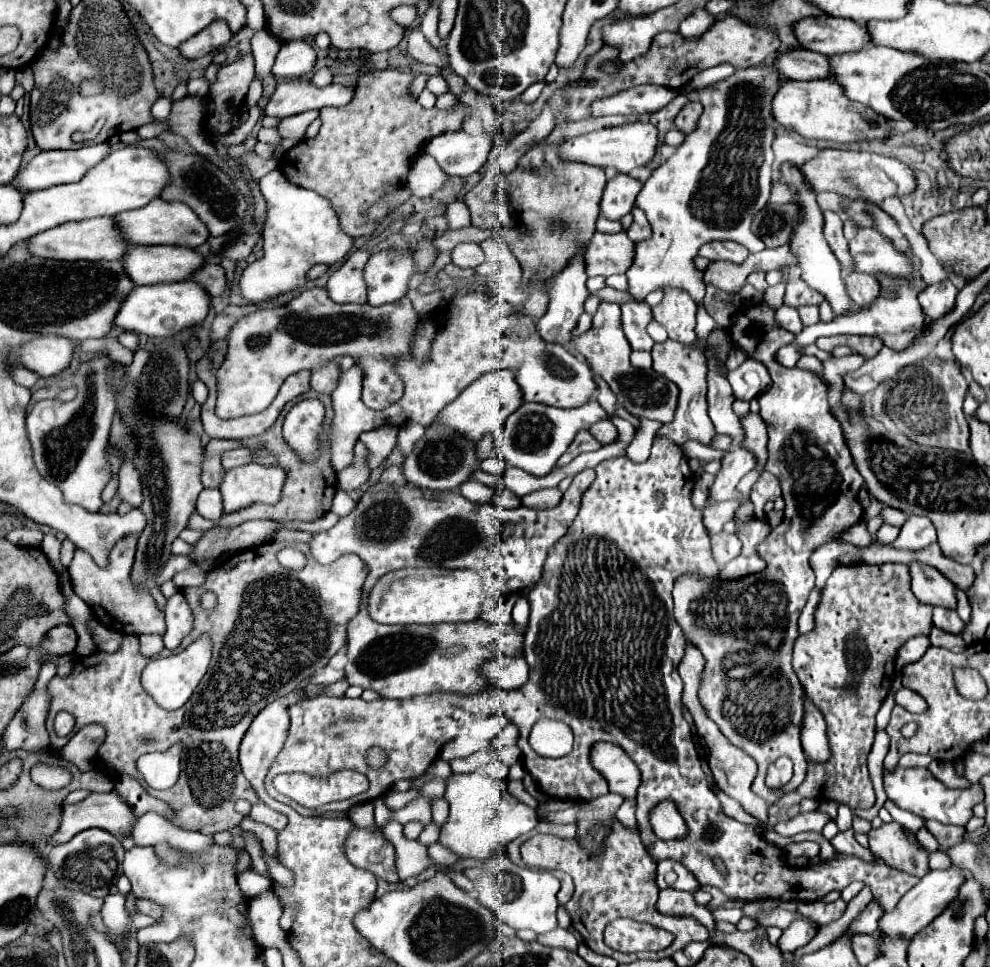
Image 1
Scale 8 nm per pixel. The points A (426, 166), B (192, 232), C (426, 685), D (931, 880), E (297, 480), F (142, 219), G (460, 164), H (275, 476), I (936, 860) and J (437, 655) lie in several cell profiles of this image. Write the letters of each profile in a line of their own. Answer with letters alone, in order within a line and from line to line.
A
B F
C J
D
E
G
H
I

